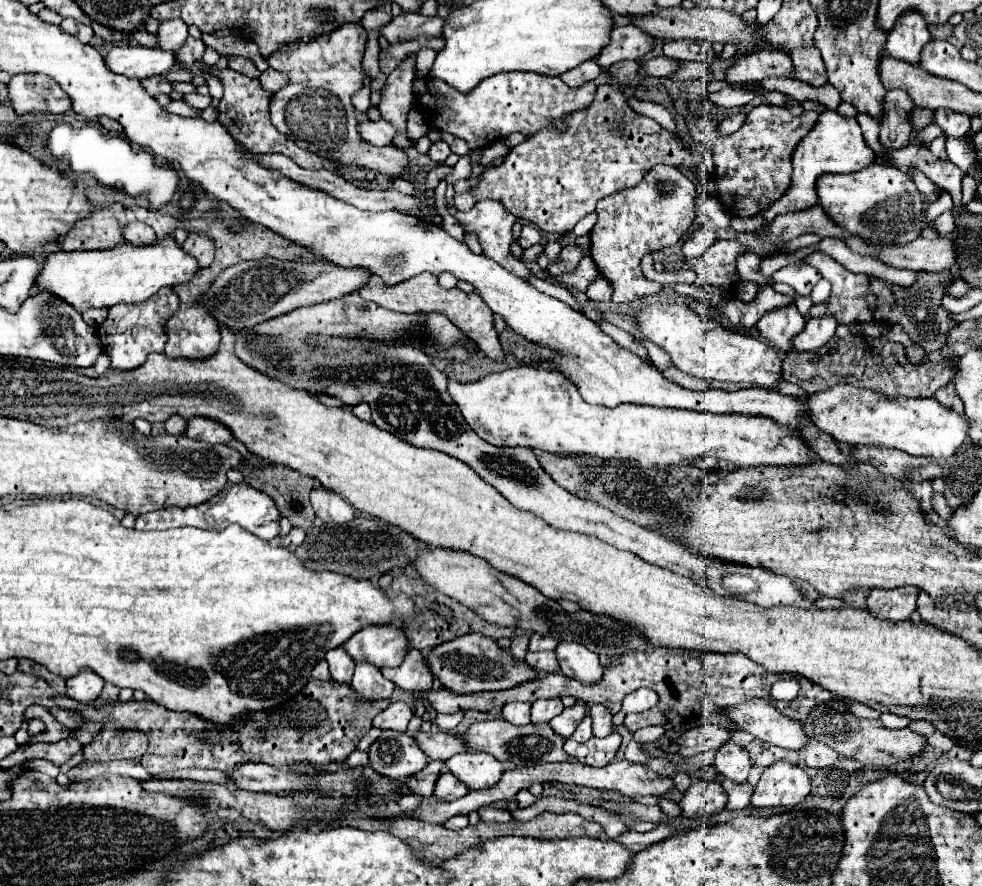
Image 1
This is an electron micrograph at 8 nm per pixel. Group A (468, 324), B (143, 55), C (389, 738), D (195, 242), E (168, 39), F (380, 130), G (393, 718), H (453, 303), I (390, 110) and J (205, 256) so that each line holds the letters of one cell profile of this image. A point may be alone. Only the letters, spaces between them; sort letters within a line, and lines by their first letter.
A H
B
C
D J
E
F
G
I

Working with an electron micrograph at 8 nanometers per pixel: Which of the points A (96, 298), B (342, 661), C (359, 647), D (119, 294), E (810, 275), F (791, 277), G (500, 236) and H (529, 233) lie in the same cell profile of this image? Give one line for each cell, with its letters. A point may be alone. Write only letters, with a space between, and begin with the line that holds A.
A D
B
C
E F
G
H

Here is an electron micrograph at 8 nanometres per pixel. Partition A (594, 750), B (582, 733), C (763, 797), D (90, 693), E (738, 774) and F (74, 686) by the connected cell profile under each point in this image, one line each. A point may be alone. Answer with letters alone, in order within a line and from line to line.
A
B
C
D F
E

